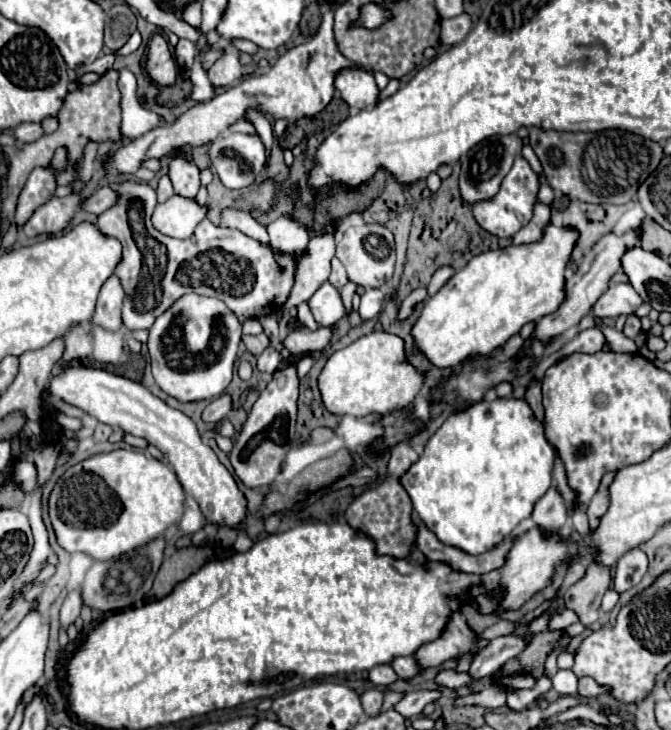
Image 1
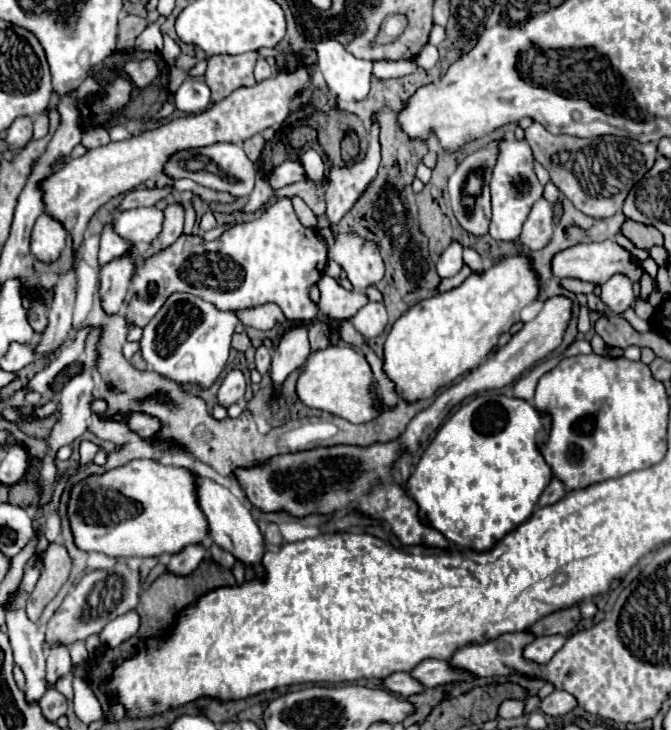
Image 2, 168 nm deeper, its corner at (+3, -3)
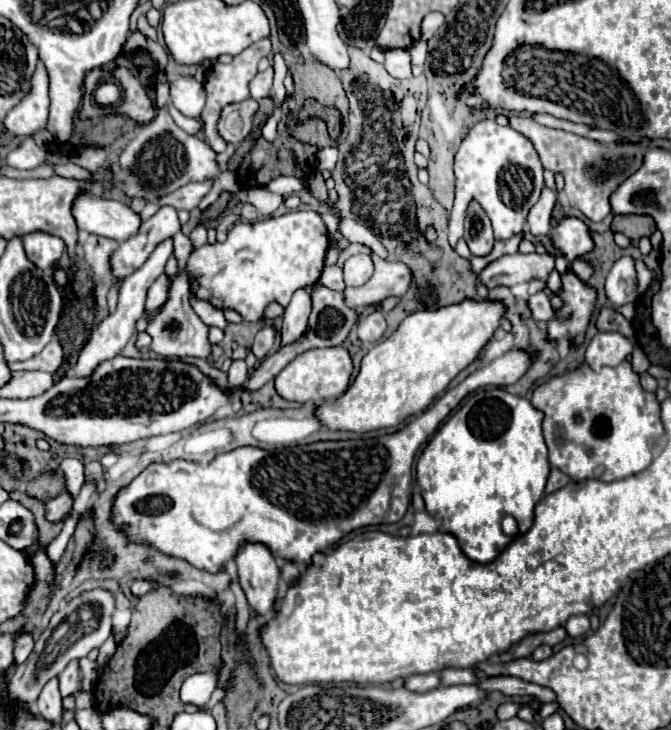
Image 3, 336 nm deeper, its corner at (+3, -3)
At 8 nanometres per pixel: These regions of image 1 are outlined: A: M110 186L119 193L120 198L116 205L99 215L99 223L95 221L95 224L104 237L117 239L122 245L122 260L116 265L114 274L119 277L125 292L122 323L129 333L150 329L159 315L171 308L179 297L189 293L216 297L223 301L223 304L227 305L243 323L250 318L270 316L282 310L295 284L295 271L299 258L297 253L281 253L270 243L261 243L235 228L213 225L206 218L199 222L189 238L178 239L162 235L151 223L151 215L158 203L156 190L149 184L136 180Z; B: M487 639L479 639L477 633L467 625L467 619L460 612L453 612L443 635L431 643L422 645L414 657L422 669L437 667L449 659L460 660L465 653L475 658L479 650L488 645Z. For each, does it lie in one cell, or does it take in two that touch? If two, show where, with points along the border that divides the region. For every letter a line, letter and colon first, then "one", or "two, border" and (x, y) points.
A: one
B: one

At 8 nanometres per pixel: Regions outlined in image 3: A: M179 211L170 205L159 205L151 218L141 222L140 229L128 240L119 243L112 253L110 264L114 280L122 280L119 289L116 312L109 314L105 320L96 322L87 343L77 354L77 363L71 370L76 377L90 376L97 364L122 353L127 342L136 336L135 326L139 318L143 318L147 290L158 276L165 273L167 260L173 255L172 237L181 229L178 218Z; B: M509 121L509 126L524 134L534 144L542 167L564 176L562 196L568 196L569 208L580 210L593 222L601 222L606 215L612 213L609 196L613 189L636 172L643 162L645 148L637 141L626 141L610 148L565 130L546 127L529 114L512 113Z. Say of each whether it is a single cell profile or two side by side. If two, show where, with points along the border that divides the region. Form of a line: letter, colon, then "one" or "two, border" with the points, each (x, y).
A: two, border (170, 239), (165, 239), (161, 242), (139, 267), (121, 279)
B: one

